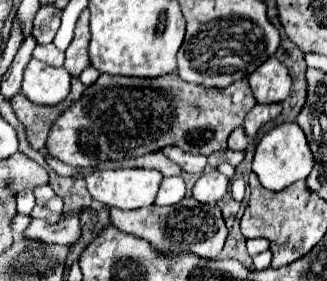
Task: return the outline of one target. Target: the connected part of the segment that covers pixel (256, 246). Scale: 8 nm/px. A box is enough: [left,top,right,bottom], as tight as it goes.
[246,239,268,257]

